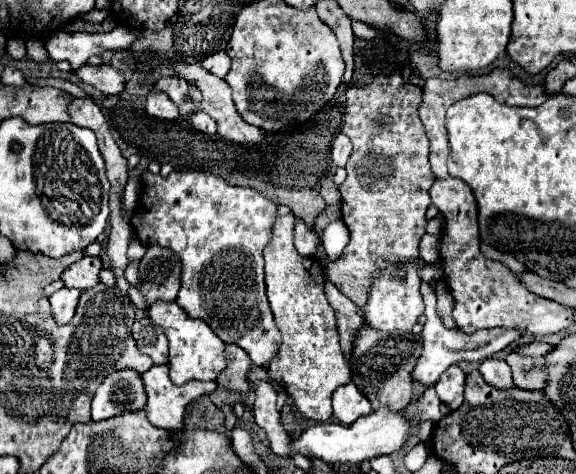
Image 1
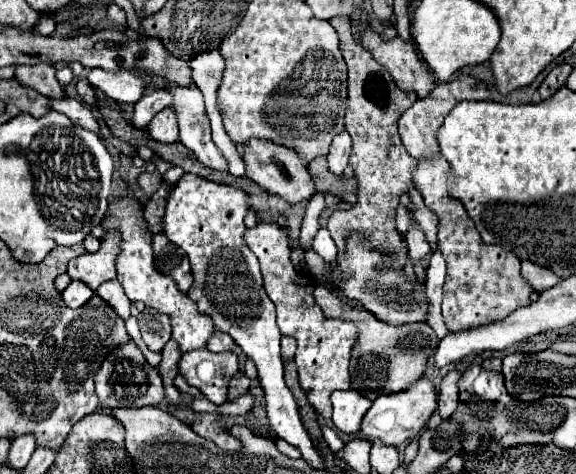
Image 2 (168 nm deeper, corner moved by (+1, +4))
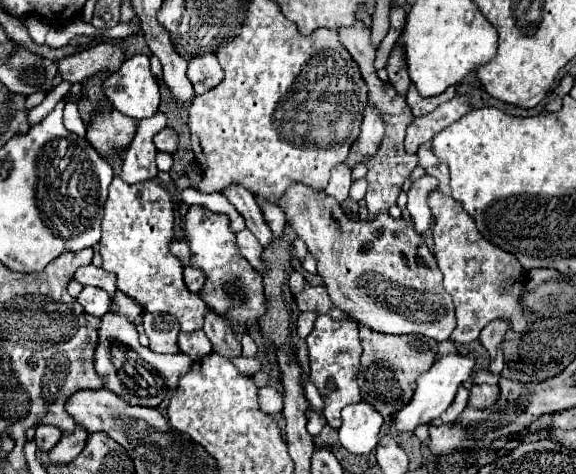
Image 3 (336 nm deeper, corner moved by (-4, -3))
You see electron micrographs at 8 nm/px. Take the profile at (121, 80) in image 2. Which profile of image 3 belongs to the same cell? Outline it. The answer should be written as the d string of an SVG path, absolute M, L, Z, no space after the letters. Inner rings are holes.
M137 53L129 57L119 71L105 79L103 91L109 103L127 117L145 119L157 113L159 85L151 73L147 55Z

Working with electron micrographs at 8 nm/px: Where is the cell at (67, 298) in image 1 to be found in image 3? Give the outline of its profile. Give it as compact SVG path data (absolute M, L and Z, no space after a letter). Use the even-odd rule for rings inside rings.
M85 287L77 297L77 301L85 307L89 315L101 317L109 309L111 295L107 295L107 291L99 291L99 287Z

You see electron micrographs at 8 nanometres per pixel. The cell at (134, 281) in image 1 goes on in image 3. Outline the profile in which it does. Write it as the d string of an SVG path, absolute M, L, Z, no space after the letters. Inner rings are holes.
M115 177L103 207L99 241L99 253L103 257L101 267L117 273L119 291L135 299L145 311L171 313L177 317L181 331L197 331L203 325L207 305L197 293L187 291L183 283L183 265L169 249L175 233L173 223L173 199L159 183L143 181L127 185Z

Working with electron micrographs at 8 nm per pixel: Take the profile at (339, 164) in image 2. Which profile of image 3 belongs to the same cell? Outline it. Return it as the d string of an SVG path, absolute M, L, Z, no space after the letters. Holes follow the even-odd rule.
M339 163L331 171L331 179L329 185L325 187L325 193L335 197L337 203L343 203L349 195L349 187L351 187L351 169L345 163Z

